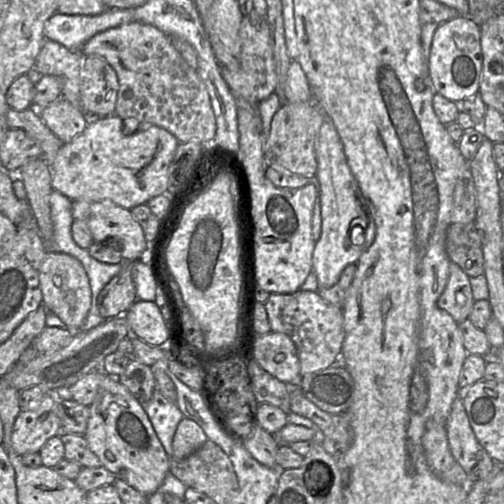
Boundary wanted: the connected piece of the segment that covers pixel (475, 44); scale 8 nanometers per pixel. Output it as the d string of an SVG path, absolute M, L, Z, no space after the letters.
M458 15L438 26L429 57L429 75L436 93L454 102L478 93L483 67L480 39L480 26L469 16Z

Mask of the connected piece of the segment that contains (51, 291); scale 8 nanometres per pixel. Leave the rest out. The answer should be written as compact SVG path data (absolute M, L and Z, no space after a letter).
M55 251L47 254L39 269L42 303L48 313L59 317L70 332L84 331L81 326L91 305L91 289L82 263L75 257Z

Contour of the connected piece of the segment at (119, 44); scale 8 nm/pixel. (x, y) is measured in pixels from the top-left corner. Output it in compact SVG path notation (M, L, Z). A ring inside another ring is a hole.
M131 22L99 32L79 50L83 56L103 57L115 70L119 89L115 114L124 119L135 119L129 126L156 125L173 134L179 143L190 141L211 142L216 134L216 120L211 107L210 96L196 69L190 67L175 49L170 37L155 26Z

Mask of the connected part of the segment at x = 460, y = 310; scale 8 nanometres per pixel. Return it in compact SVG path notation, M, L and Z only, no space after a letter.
M450 260L448 282L438 299L438 307L448 312L459 324L469 318L474 303L470 277L456 263Z

